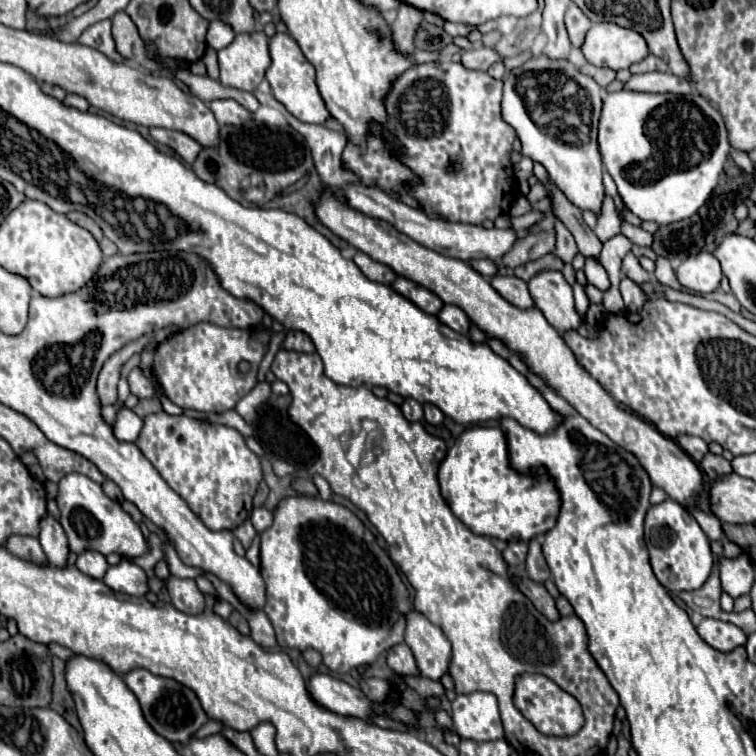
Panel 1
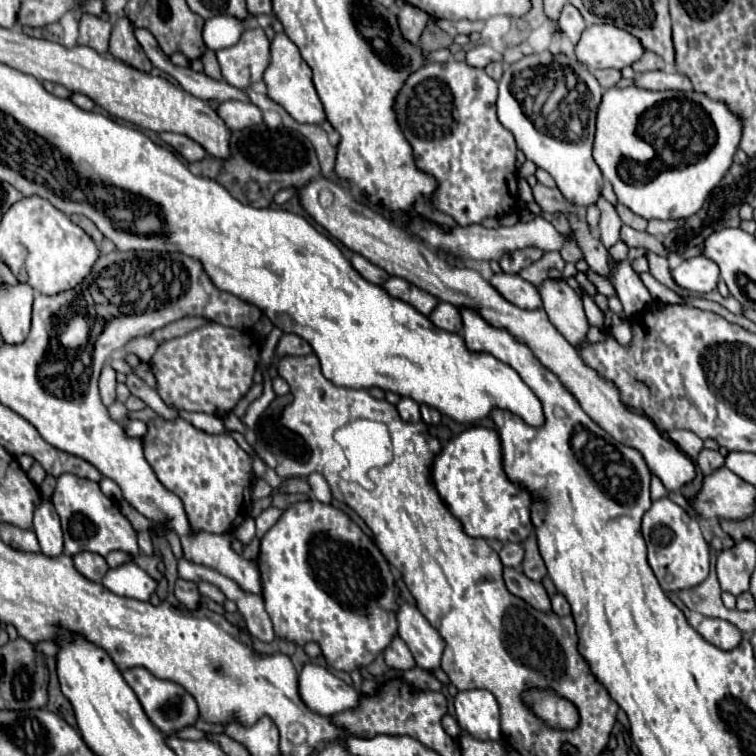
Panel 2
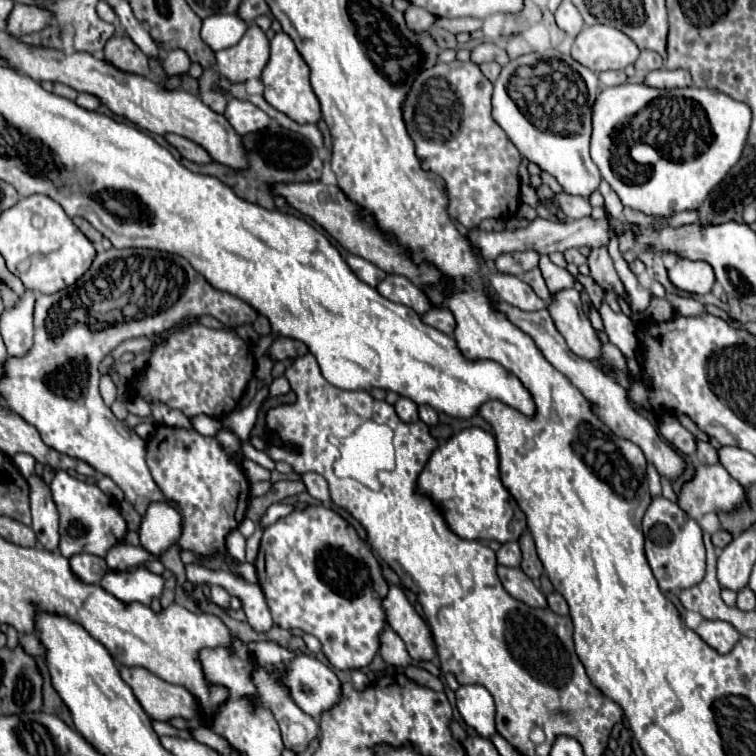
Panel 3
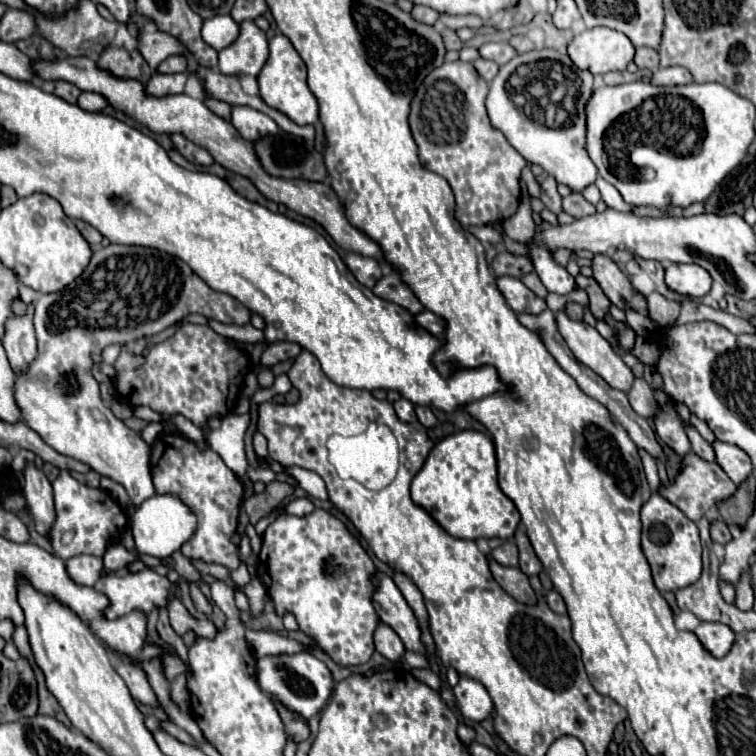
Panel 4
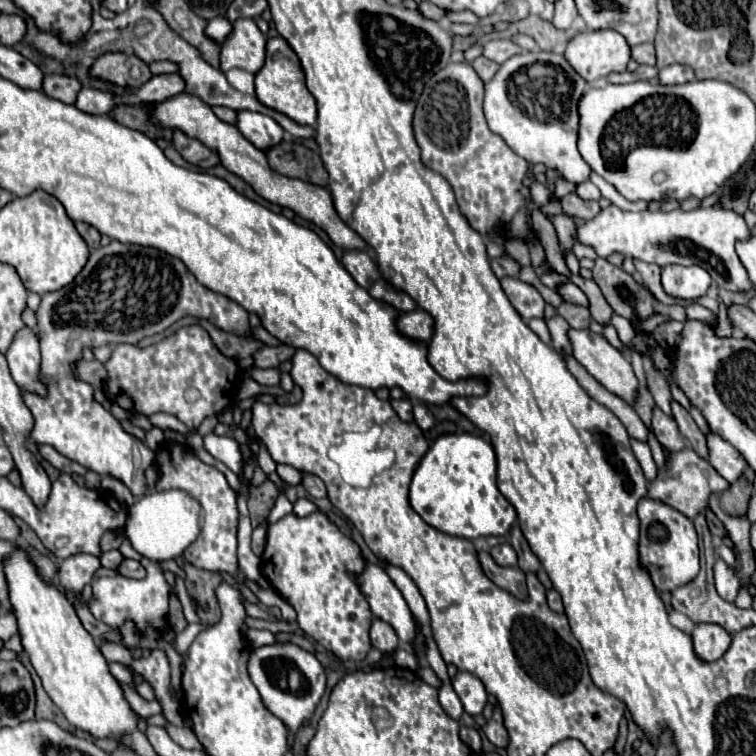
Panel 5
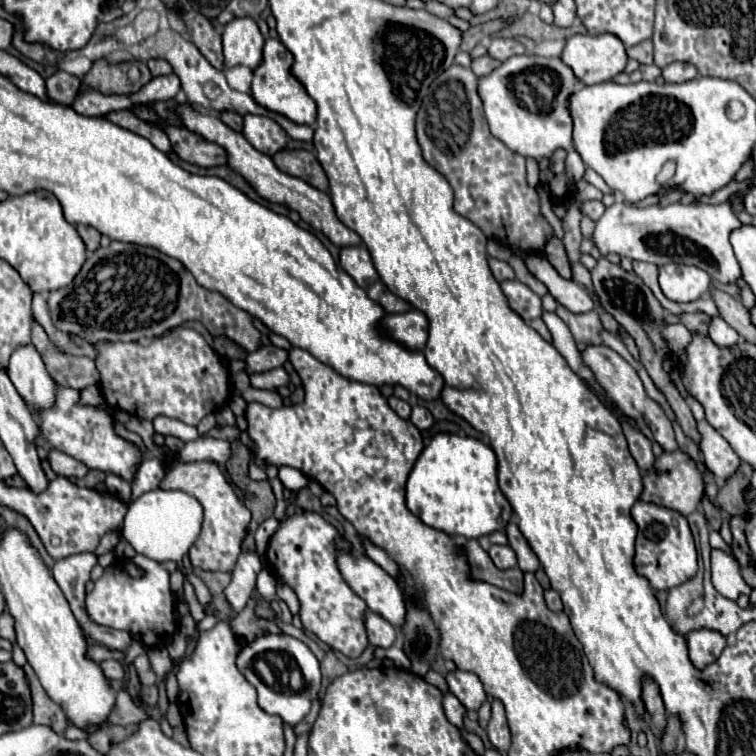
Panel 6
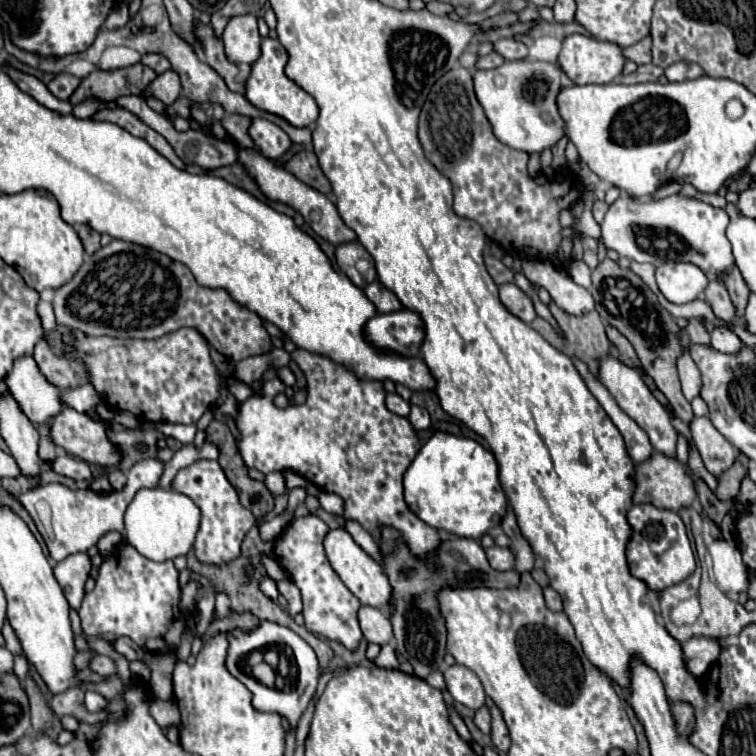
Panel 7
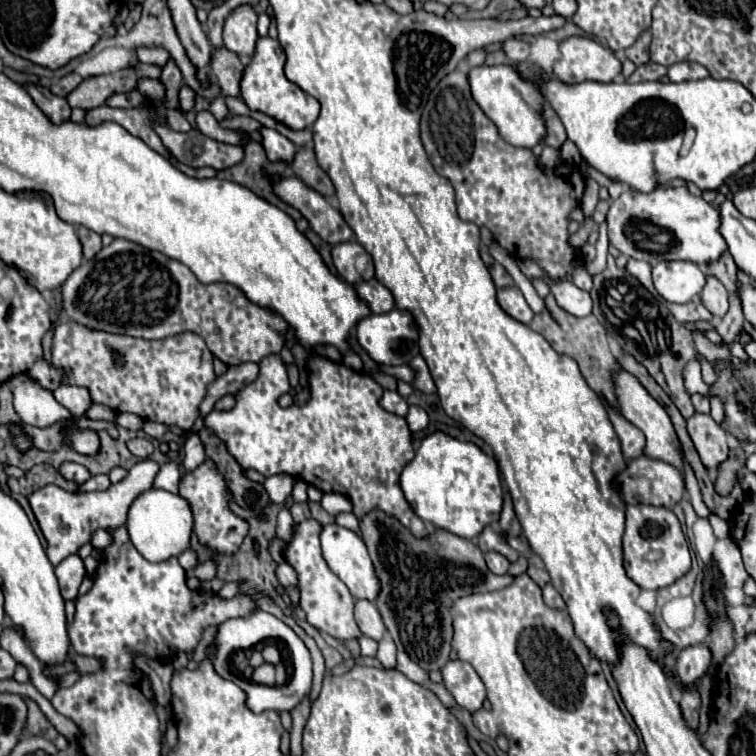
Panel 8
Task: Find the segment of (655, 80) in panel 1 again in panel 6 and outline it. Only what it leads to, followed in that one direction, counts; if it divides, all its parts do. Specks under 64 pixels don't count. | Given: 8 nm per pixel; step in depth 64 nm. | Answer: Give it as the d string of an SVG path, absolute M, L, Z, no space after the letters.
M672 62L662 70L664 82L688 82L698 76L698 70L686 62Z

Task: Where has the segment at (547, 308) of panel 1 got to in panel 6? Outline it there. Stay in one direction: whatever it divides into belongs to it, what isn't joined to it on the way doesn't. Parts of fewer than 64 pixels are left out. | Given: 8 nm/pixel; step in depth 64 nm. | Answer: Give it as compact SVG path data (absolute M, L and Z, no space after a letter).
M586 344L584 350L580 352L580 358L584 362L584 366L588 366L596 378L596 382L602 386L602 390L614 400L614 404L624 412L628 414L630 418L634 420L646 420L646 424L650 426L656 442L664 448L664 452L674 452L678 450L678 444L676 444L676 438L674 438L674 428L672 428L672 422L668 420L668 416L664 414L664 410L646 396L644 392L644 386L642 386L642 380L640 376L636 374L636 370L620 356L616 354L612 348L604 346L604 344Z

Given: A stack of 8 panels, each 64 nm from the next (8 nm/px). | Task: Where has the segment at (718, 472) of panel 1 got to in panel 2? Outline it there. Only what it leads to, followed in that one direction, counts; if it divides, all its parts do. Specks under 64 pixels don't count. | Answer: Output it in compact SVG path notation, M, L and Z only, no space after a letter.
M702 450L698 460L696 460L698 468L704 472L704 474L712 474L714 470L722 468L724 466L724 456L720 452L714 452L714 450Z

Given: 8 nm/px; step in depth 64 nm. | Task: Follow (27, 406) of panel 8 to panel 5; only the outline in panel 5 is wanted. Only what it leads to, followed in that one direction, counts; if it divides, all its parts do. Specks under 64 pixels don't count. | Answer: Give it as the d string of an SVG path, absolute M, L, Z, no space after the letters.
M24 326L16 332L12 338L6 360L12 372L14 382L22 390L30 390L36 394L46 394L46 388L42 386L38 378L38 362L40 362L40 346L34 330L30 326Z

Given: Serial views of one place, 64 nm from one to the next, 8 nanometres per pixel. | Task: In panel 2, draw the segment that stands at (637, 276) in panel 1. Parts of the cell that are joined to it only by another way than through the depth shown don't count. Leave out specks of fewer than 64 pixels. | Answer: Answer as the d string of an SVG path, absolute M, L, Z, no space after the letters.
M642 272L642 274L638 274L640 276L640 280L644 282L644 286L650 290L650 294L652 294L652 298L656 300L656 302L678 302L678 304L684 304L684 300L676 294L676 292L672 292L670 288L666 288L664 284L660 284L656 278L652 278L648 272Z

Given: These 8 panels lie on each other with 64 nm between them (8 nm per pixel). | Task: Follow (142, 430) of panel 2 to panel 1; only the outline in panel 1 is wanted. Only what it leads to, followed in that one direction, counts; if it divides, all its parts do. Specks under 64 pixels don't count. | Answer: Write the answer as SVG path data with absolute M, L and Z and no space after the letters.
M124 404L120 406L118 414L116 414L116 422L114 422L114 436L120 442L134 442L142 430L142 418L138 418L130 408L126 408Z

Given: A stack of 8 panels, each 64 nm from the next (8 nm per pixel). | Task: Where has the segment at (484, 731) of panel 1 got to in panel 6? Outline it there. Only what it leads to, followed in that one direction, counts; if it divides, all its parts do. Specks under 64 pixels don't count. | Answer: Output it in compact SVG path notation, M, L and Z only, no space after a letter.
M466 670L450 672L446 674L446 682L450 686L450 692L466 706L466 710L478 710L486 700L482 682L472 672L466 672Z

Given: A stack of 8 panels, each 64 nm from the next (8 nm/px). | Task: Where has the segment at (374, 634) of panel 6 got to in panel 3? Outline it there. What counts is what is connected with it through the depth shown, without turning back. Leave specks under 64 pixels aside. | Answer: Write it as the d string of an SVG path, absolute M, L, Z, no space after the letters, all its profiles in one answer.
M386 630L382 634L380 654L382 654L384 662L390 664L390 666L402 666L402 668L406 668L406 666L412 664L412 658L410 658L410 654L408 654L402 638L394 630Z

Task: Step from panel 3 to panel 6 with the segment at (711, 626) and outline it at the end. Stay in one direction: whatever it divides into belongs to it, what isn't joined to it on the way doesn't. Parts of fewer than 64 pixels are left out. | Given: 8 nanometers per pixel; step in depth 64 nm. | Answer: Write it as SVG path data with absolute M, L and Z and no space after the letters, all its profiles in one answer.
M708 628L694 630L686 638L688 638L688 648L690 648L690 660L698 668L712 664L720 656L720 652L726 648L726 636Z

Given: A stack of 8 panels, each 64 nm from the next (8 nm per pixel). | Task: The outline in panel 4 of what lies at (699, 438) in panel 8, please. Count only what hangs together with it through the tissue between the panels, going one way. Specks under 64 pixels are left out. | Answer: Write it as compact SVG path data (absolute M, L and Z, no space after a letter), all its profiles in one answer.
M714 442L712 444L716 450L716 462L722 466L722 470L726 470L726 474L736 482L742 484L754 470L750 456L740 450L738 446L732 444L724 444L724 442Z

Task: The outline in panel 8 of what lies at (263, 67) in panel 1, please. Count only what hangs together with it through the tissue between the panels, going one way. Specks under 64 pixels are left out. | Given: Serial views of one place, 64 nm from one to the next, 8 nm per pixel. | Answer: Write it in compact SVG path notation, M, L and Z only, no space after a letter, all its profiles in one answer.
M238 6L224 24L224 46L234 54L254 56L256 52L256 12L250 6Z

